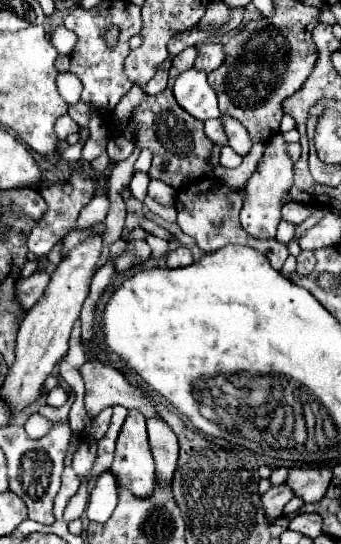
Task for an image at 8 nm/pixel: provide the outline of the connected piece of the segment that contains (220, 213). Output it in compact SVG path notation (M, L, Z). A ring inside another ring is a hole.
M215 178L197 180L197 182L191 182L191 184L183 186L181 190L177 190L177 198L175 198L177 224L185 234L193 236L197 240L197 246L205 252L215 252L215 250L223 248L225 244L243 244L243 246L251 246L251 248L259 250L261 254L265 254L269 258L271 266L275 270L281 270L285 258L289 256L287 246L275 238L255 240L253 236L249 236L243 230L243 226L239 224L241 204L243 204L243 198L241 198L239 190L233 190Z

